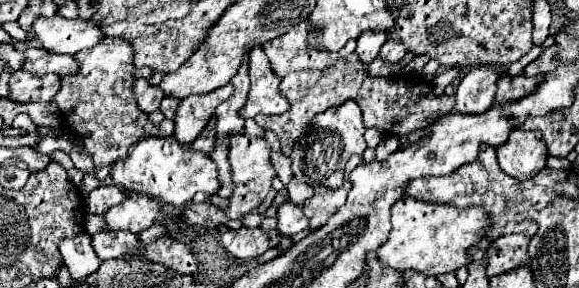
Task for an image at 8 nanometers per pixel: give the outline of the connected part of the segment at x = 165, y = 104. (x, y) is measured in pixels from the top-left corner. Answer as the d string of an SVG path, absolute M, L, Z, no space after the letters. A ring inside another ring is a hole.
M165 97L163 101L161 101L161 105L159 105L159 111L163 113L163 117L165 119L173 119L173 115L175 115L175 107L179 105L179 101L177 99L171 99L171 97Z

